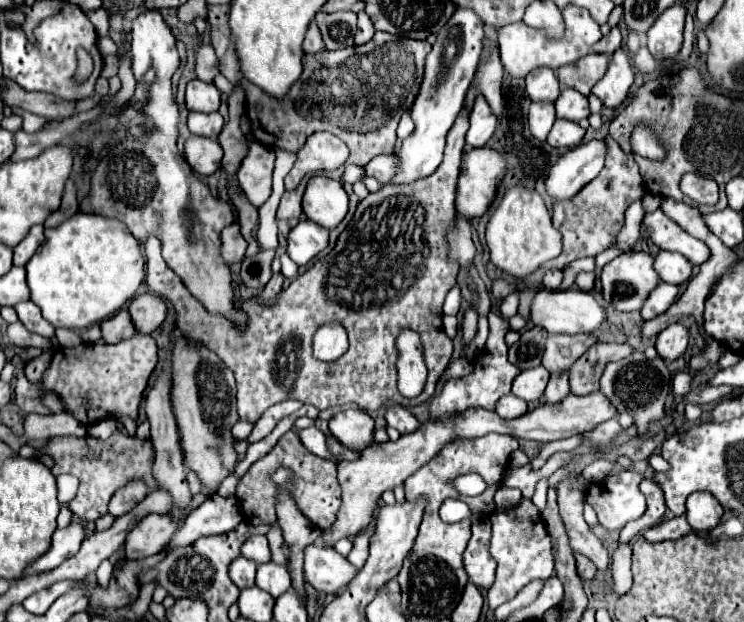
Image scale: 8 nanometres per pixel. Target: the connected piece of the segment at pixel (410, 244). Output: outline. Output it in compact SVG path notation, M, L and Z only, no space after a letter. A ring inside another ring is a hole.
M460 115L446 139L444 161L430 177L414 183L384 185L380 191L362 199L354 219L338 237L336 247L308 271L292 279L272 305L258 303L256 295L238 301L236 307L248 315L244 333L226 315L206 311L166 265L158 239L146 239L146 283L150 291L174 305L176 327L190 343L208 347L234 371L240 421L256 423L268 407L286 399L298 399L318 409L356 403L364 411L378 411L388 401L416 407L434 395L436 383L452 355L452 341L442 331L442 303L446 293L456 285L458 271L446 263L442 223L454 215L466 131L468 115ZM332 319L346 327L350 349L340 359L322 363L312 357L310 339L318 325ZM404 329L420 335L422 355L428 367L426 387L416 399L402 397L396 387L396 337Z

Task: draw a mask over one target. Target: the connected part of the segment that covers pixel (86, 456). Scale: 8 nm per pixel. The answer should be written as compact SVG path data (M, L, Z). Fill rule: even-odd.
M116 431L106 441L90 437L90 435L86 435L86 437L70 435L70 437L54 437L48 441L48 445L44 449L38 449L38 451L54 457L54 461L56 461L56 465L52 469L54 475L70 473L80 479L80 489L78 489L76 497L68 503L68 507L82 521L96 521L100 515L104 515L106 505L108 505L110 497L114 495L114 491L118 491L126 483L132 483L138 479L138 481L146 483L148 491L156 491L160 487L152 475L154 449L152 449L150 439L142 441L138 437L128 437L120 431Z

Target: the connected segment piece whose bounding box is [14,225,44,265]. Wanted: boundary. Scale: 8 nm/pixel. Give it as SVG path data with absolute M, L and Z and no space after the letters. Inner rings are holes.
M34 225L30 233L14 247L14 265L26 265L42 241L44 241L44 225Z

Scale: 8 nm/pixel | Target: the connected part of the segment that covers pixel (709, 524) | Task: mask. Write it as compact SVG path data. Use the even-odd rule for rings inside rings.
M696 491L686 501L686 519L694 531L710 531L722 519L722 505L708 491Z

